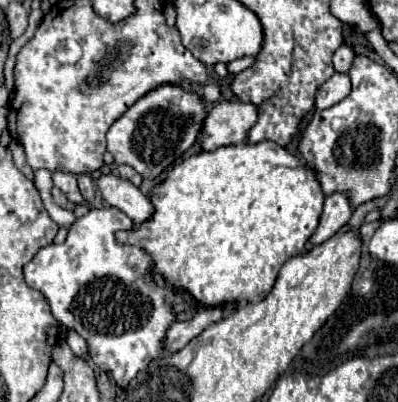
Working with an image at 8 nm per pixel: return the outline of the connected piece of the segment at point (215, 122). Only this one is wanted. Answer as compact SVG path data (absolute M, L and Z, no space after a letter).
M221 102L215 104L205 120L203 128L199 132L199 146L203 150L217 150L221 146L241 144L247 138L249 128L257 120L257 108L253 104L243 102Z

